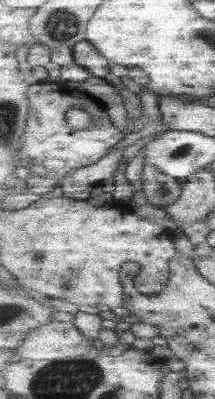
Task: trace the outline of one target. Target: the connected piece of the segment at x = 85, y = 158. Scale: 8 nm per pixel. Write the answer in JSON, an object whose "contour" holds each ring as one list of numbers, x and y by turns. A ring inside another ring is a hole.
{"contour":[[38,83,31,86,30,119,22,148,18,153,18,165,31,170,32,176,64,179,74,169,97,164,109,155,114,145,124,139,124,133,114,126,106,109,86,92,69,88,68,84],[72,107,88,110,94,116,90,129,76,130,68,123,67,113]]}

